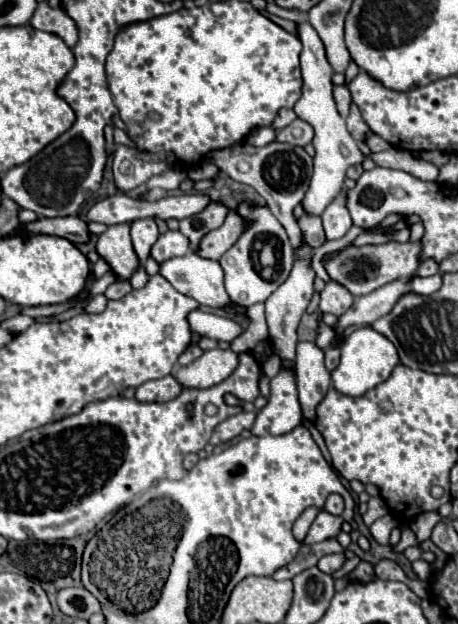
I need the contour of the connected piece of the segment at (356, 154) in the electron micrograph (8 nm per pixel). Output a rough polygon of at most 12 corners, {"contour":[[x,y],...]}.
{"contour":[[309,22],[293,112],[313,126],[315,170],[303,198],[321,214],[365,160],[333,102],[333,68]]}

